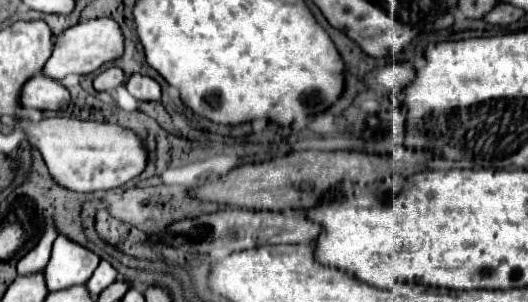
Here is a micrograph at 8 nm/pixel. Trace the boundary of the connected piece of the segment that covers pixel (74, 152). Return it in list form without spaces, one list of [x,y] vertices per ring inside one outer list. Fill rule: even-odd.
[[[21,116],[17,124],[25,132],[29,144],[41,152],[55,182],[73,192],[119,188],[127,180],[141,174],[147,162],[147,150],[143,148],[139,138],[131,130],[125,130],[117,124],[83,122],[59,116],[41,118],[39,122]]]

